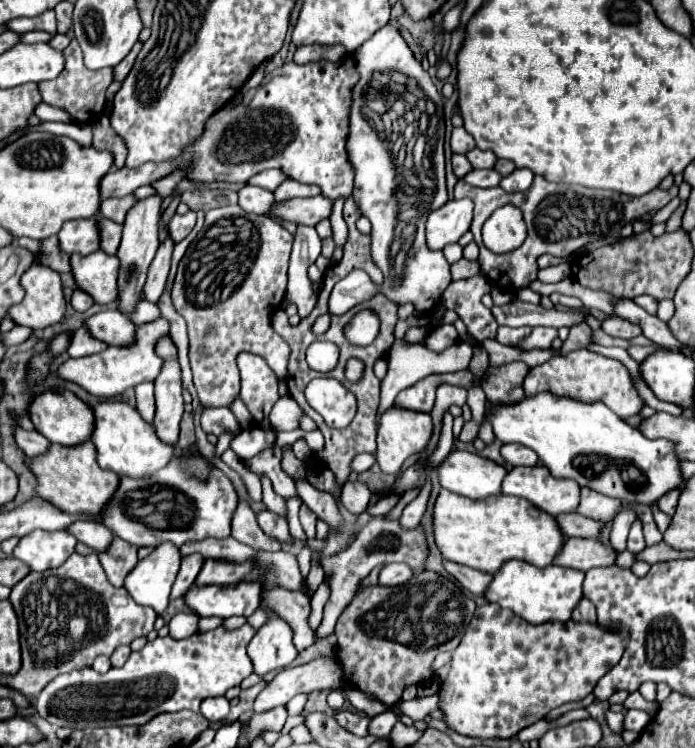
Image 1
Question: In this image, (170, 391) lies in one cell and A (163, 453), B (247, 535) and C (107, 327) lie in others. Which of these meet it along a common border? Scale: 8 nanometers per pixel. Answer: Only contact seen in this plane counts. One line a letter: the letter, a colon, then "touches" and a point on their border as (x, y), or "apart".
A: touches (160, 438)
B: apart
C: apart

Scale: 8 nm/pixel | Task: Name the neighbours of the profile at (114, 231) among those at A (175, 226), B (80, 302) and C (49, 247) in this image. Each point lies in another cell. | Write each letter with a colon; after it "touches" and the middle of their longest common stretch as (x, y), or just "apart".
A: apart
B: apart
C: apart

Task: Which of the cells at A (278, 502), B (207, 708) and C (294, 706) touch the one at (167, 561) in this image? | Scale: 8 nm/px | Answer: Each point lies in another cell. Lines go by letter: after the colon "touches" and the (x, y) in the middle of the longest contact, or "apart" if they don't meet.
A: apart
B: apart
C: apart

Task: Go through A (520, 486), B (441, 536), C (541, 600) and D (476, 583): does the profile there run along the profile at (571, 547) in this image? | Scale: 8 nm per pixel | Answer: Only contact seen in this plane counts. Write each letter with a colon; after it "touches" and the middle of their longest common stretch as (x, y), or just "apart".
A: apart
B: touches (558, 551)
C: touches (568, 567)
D: apart

